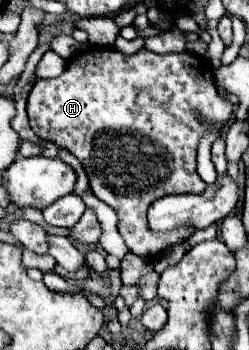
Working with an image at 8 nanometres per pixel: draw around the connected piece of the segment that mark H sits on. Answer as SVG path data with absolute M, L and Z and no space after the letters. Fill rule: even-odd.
M89 47L77 53L65 71L55 79L39 79L27 101L29 123L41 139L49 139L65 149L69 149L85 167L91 181L99 177L101 193L95 193L103 203L107 203L117 213L117 227L125 239L131 253L139 257L155 257L161 251L187 241L194 230L178 227L173 231L153 231L147 223L149 205L173 193L199 195L205 191L207 183L197 175L197 143L203 133L195 111L207 119L229 119L233 113L233 103L219 97L215 87L215 77L209 61L205 57L195 57L193 53L153 53L149 49L139 49L135 55L123 55L113 47Z

